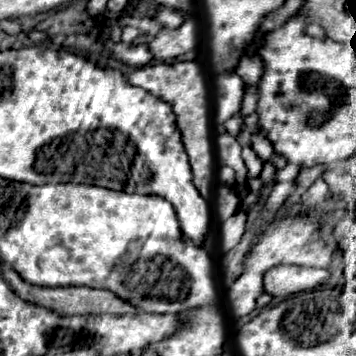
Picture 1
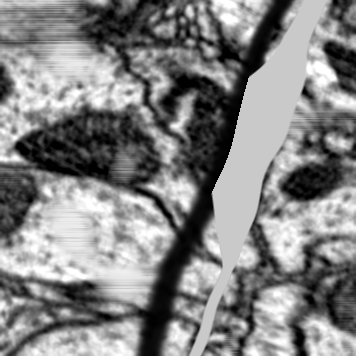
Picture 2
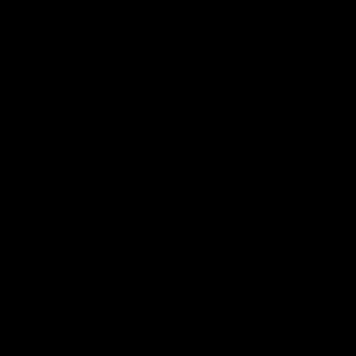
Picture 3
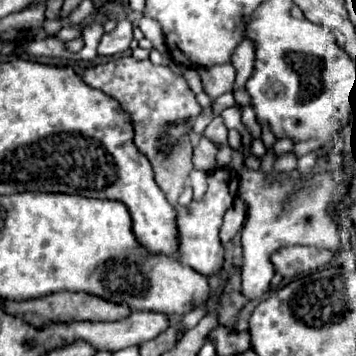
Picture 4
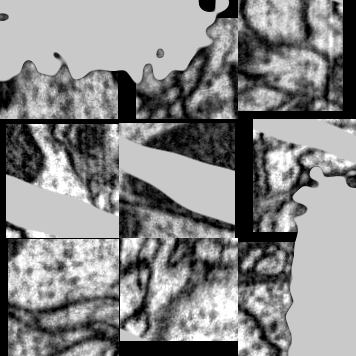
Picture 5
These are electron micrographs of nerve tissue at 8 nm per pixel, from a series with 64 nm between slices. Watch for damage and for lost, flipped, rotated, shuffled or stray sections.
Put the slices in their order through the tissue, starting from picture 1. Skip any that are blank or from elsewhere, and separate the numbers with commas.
1, 4, 5, 2

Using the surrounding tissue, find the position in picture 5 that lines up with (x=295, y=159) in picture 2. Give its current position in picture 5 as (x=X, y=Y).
(x=171, y=266)

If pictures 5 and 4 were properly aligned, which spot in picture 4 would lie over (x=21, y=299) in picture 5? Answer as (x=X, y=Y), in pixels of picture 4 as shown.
(x=8, y=291)

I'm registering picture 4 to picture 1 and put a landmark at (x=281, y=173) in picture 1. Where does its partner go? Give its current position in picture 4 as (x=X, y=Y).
(x=269, y=157)

